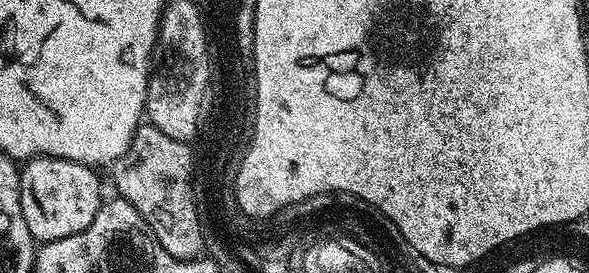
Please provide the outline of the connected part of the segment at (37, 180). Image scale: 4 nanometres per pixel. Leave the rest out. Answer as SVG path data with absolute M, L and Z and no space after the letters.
M38 155L36 159L28 160L20 168L20 173L23 221L27 221L27 229L31 229L31 237L38 244L71 237L95 221L103 194L94 168L70 159Z

